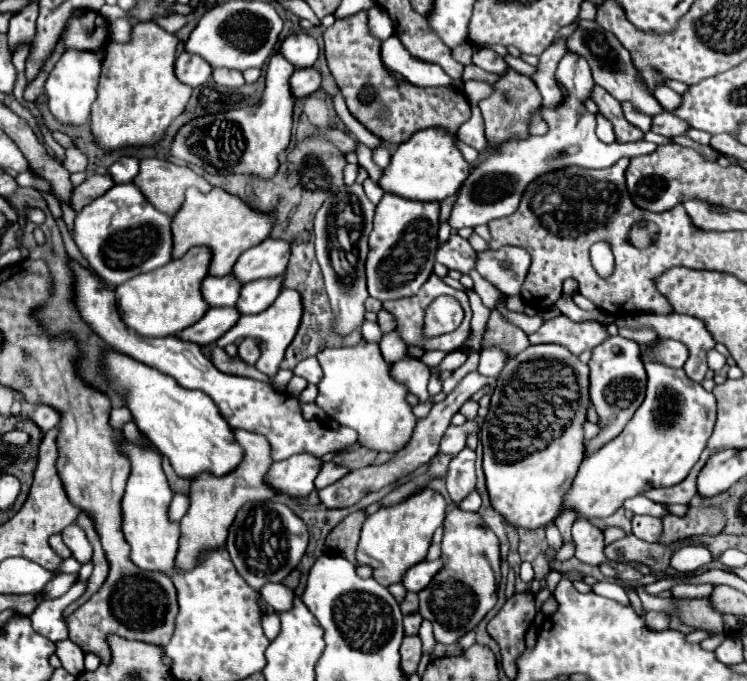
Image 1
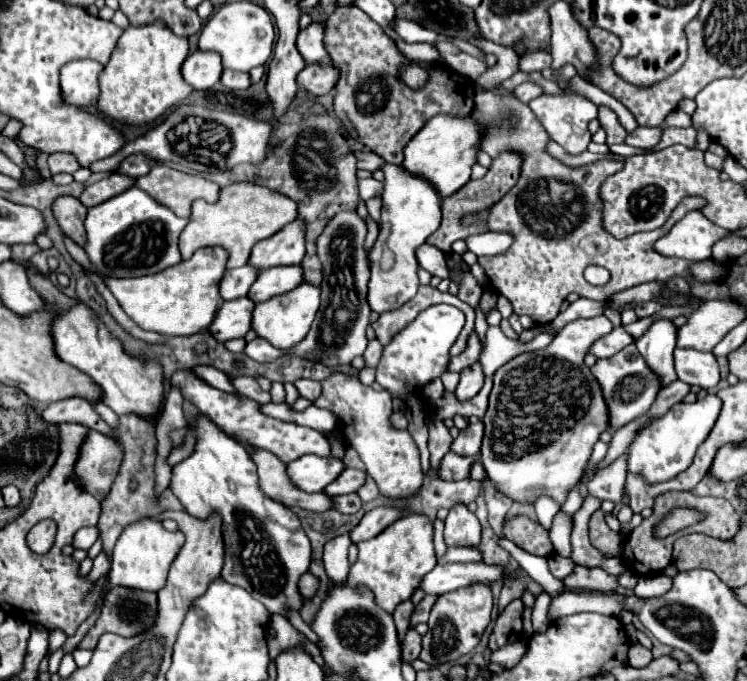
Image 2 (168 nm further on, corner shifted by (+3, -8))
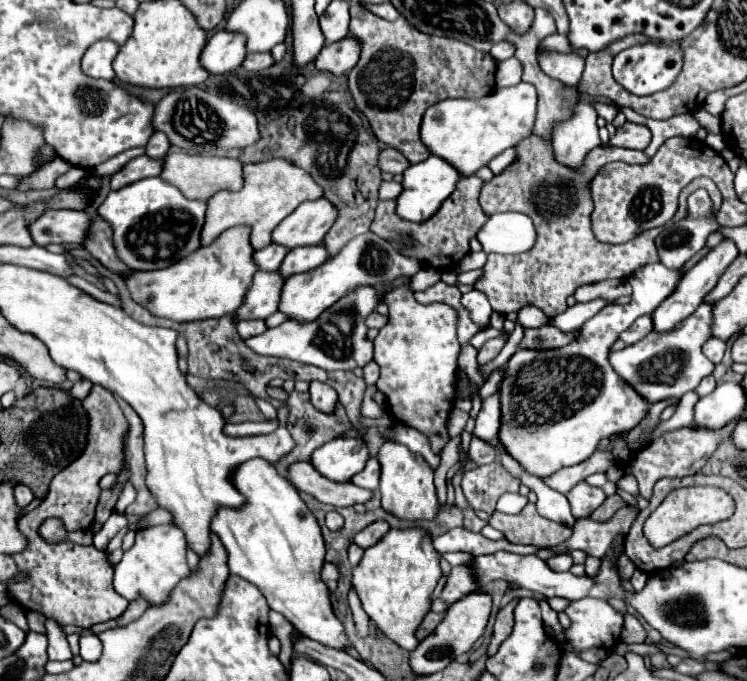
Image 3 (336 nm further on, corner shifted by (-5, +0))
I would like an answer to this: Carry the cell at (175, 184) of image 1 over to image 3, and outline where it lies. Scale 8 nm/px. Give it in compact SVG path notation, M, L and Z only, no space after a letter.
M169 154L165 156L159 178L165 180L167 184L173 184L175 188L181 188L181 192L185 192L189 200L191 198L209 200L219 190L239 190L243 186L241 162L233 158L203 158L203 156L189 156L189 154Z

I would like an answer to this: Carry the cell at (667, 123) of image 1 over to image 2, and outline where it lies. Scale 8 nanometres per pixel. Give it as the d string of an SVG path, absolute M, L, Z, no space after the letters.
M635 128L633 132L627 134L625 138L625 144L629 146L635 146L635 148L653 148L661 138L661 128Z

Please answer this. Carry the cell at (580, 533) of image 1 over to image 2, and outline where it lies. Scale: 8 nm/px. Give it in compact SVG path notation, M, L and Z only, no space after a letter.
M551 554L547 560L549 560L549 570L551 570L551 574L553 574L555 578L559 578L559 580L563 580L563 578L565 578L567 574L571 574L573 568L575 568L575 564L573 564L571 558L563 558L563 556L559 556L559 554Z

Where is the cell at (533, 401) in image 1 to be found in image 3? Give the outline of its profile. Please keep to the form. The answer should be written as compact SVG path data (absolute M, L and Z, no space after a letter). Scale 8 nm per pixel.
M651 264L645 268L639 268L637 272L627 279L633 288L633 298L625 306L607 304L603 310L599 310L591 320L587 320L581 328L575 340L567 346L553 348L553 350L525 350L519 348L505 366L505 376L499 384L501 388L501 432L499 442L505 448L509 456L513 456L529 474L545 478L553 472L579 464L587 460L599 446L603 438L609 438L619 432L631 430L649 410L649 404L629 386L625 384L615 370L611 368L607 356L611 344L619 338L623 330L627 330L639 316L649 316L653 310L669 298L669 294L675 292L677 284L681 282L681 276L685 272L679 268L665 268L663 264Z

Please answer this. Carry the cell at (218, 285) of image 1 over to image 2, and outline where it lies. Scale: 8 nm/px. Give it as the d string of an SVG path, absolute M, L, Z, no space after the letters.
M241 266L241 268L231 268L225 272L221 280L221 298L223 300L235 300L241 296L247 296L251 284L257 280L259 272L253 266Z

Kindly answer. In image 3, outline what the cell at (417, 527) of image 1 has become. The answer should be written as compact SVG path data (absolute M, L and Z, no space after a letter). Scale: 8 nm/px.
M391 528L381 540L377 540L375 546L367 548L361 562L353 568L353 588L357 590L363 610L367 612L367 616L377 624L377 628L393 642L397 642L401 648L405 650L413 650L417 648L417 638L415 638L415 630L421 624L423 616L429 612L431 608L431 594L441 578L441 568L439 568L439 552L433 548L433 538L427 530L423 528L407 528L407 530L399 530L399 528Z

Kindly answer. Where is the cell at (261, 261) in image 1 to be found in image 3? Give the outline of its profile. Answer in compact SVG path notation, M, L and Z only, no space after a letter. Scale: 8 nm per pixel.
M319 198L305 202L273 230L273 242L289 250L299 246L317 246L323 242L323 236L333 226L335 218L337 212L329 200Z

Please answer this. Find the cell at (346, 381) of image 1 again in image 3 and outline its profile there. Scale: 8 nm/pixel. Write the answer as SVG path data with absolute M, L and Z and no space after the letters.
M385 442L379 448L377 460L381 464L381 506L403 520L431 520L437 514L437 496L433 484L433 468L421 454L413 454L407 446L397 442Z

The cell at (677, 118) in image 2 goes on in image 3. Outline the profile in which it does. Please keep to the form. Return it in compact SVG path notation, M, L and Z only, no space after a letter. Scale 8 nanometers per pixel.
M697 110L697 114L693 114L697 118L697 122L703 126L703 128L709 129L714 134L721 133L721 119L709 114L706 110Z

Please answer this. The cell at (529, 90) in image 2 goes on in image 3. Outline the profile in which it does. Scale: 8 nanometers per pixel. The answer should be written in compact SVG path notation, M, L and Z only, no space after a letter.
M525 82L509 88L495 88L491 94L477 100L447 98L445 102L433 104L425 112L421 124L421 142L431 154L453 164L461 176L471 176L481 166L489 164L491 158L515 146L533 132L535 106L537 92Z

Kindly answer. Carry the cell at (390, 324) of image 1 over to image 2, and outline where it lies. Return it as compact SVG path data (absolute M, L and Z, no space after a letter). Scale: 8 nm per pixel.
M371 340L365 354L363 354L363 360L365 360L365 368L375 368L381 360L381 352L383 352L383 346L379 344L379 340Z

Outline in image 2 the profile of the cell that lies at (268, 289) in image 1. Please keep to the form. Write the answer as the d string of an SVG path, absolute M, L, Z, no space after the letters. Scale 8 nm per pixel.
M293 264L289 268L269 268L269 272L261 272L257 282L249 290L249 298L255 304L265 302L277 294L285 294L297 288L303 282L303 268L301 264Z

